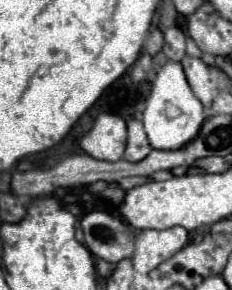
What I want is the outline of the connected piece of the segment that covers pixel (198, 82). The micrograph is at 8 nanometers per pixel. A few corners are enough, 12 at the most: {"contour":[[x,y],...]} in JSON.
{"contour":[[201,58],[181,60],[195,96],[209,106],[209,66]]}

